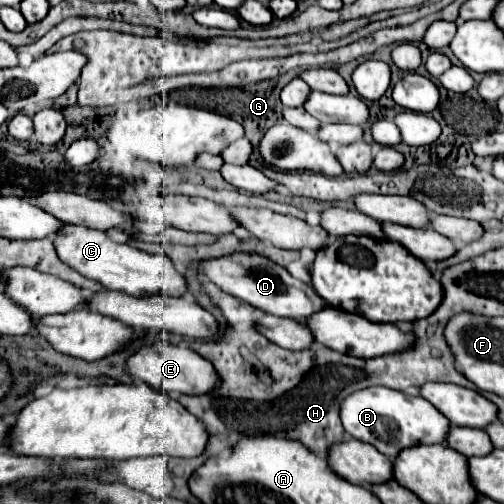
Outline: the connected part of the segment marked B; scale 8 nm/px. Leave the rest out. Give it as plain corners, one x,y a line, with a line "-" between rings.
368,387
348,395
342,401
340,417
350,437
374,445
380,453
392,459
406,447
444,443
444,431
452,427
450,419
436,411
436,407
432,407
424,397
412,397
388,387

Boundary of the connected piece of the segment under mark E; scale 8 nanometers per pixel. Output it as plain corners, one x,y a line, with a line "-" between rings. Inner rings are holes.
154,343
148,347
142,347
136,355
132,355
126,363
128,373
134,379
142,379
150,387
168,393
170,397
180,395
204,395
216,387
216,369
212,363
208,363
204,357
200,357
190,347
178,347
168,343

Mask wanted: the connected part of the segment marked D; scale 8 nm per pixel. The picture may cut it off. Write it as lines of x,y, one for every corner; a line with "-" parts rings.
234,253
228,257
202,261
198,265
198,271
204,273
212,283
216,283
226,293
242,301
248,301
250,305
276,317
290,317
290,319
306,323
316,311
322,311
324,307
328,307
328,303
324,303
324,299
320,299
320,295
316,295
316,291
310,285
294,279
284,267
260,255

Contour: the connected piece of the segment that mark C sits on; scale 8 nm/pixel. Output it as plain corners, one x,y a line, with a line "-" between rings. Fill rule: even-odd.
68,225
56,233
54,247
58,251
58,257
64,259
64,263
74,267
80,275
102,283
106,289
122,291
132,297
144,297
144,295
184,297
188,293
188,283
184,275
176,271
174,263
166,255
150,255
126,243
116,243
104,231
94,231
80,225

